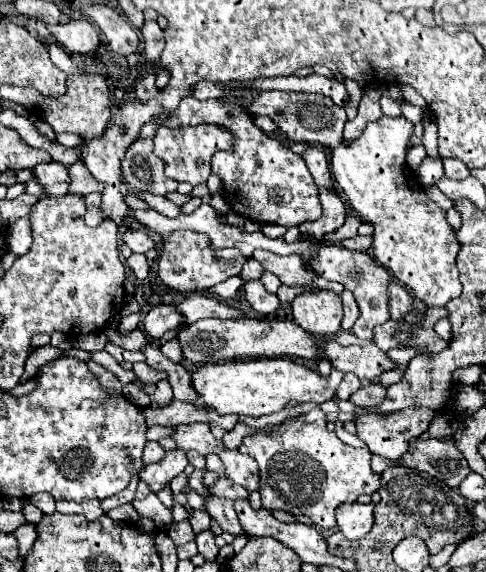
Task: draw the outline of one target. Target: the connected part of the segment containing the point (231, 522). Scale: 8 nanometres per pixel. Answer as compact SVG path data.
M211 498L211 500L205 500L205 506L207 506L207 512L221 524L221 528L229 534L233 534L235 538L241 538L241 536L247 536L247 532L243 530L235 510L233 510L233 502L231 500L225 500L225 498Z

